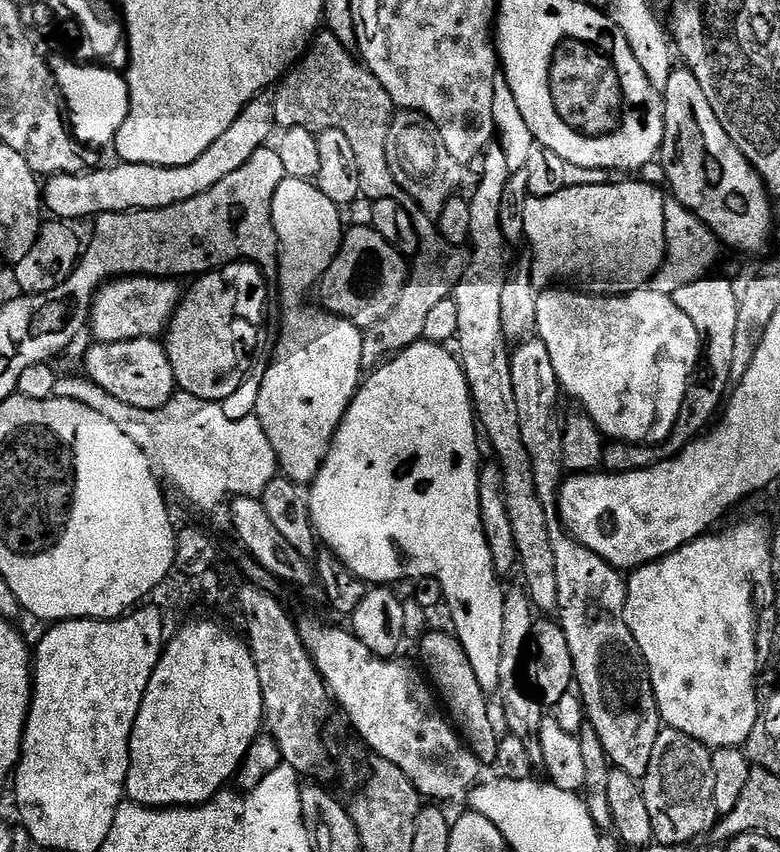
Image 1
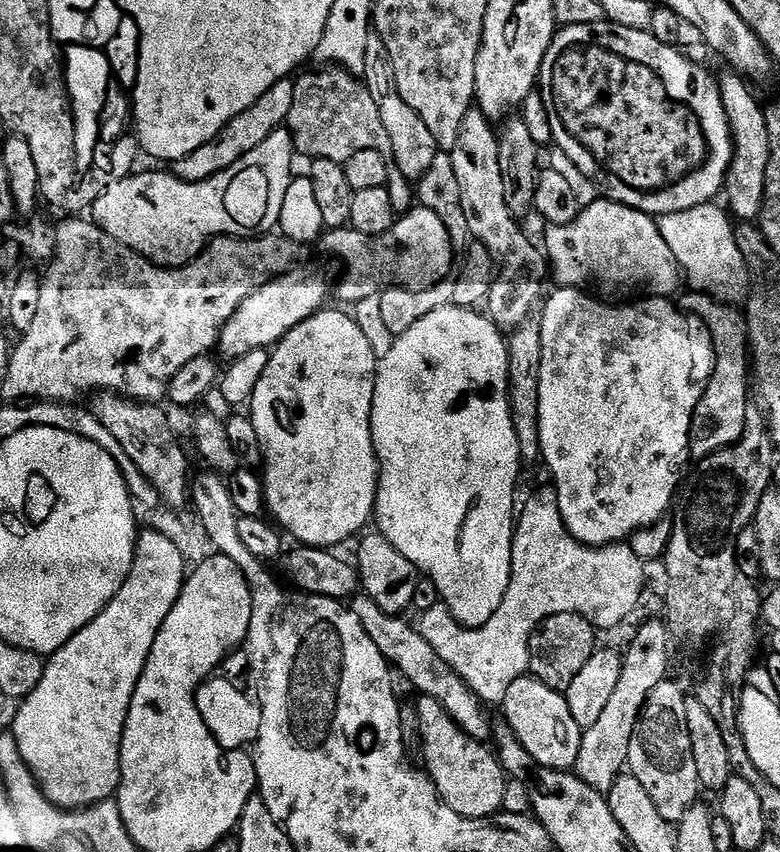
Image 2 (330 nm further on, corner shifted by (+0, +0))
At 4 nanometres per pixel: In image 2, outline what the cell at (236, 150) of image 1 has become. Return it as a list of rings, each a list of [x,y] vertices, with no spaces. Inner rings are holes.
[[[291,79],[279,80],[273,88],[266,90],[266,94],[262,94],[262,98],[258,98],[258,102],[254,102],[254,106],[238,114],[238,118],[229,122],[213,140],[206,142],[206,146],[198,146],[194,154],[186,154],[186,158],[175,161],[174,175],[179,180],[193,184],[214,178],[214,174],[222,174],[227,168],[234,166],[234,162],[250,154],[250,150],[262,146],[262,142],[270,138],[270,134],[285,127],[288,123],[290,106],[294,106],[294,83]]]

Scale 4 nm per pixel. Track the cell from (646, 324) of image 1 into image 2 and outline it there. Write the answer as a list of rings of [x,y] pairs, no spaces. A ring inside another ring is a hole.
[[[556,286],[553,289],[544,304],[544,313],[538,317],[542,334],[542,378],[538,378],[540,454],[543,463],[548,463],[548,468],[552,471],[551,483],[554,485],[560,513],[568,533],[586,546],[604,548],[608,544],[627,541],[643,528],[651,528],[653,524],[665,519],[666,513],[673,507],[682,484],[682,479],[680,480],[679,474],[676,473],[676,467],[683,462],[684,455],[686,457],[689,455],[692,415],[706,390],[708,379],[712,376],[714,359],[712,336],[697,316],[689,316],[688,313],[680,311],[679,307],[668,298],[636,298],[631,302],[605,302],[579,288]]]

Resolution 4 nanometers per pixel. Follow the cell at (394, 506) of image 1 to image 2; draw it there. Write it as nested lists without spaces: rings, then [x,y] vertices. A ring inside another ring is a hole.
[[[441,306],[426,314],[422,322],[414,322],[410,330],[395,337],[390,346],[390,354],[386,354],[386,358],[377,363],[372,403],[372,441],[380,465],[380,478],[376,486],[375,527],[394,545],[398,554],[410,558],[417,572],[434,582],[444,607],[465,628],[481,628],[486,622],[490,622],[490,618],[494,618],[494,610],[498,610],[498,606],[502,606],[502,598],[506,598],[512,573],[514,517],[518,512],[516,483],[520,480],[520,468],[522,469],[518,434],[514,434],[508,401],[508,341],[505,333],[487,315],[480,313],[479,316],[478,313],[479,311],[471,308]]]

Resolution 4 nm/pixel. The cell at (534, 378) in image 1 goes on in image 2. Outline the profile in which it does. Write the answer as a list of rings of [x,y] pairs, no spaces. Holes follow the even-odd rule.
[[[472,107],[462,122],[458,142],[450,149],[455,177],[461,191],[462,208],[471,239],[481,240],[483,247],[498,261],[494,268],[490,294],[486,301],[486,315],[501,332],[511,334],[529,323],[536,295],[540,292],[540,279],[546,276],[550,264],[536,244],[520,229],[521,221],[510,214],[506,206],[506,186],[498,158],[500,138],[493,121],[477,107]],[[493,128],[493,129],[492,129]],[[500,259],[500,260],[499,260]],[[488,308],[488,309],[487,309]]]

